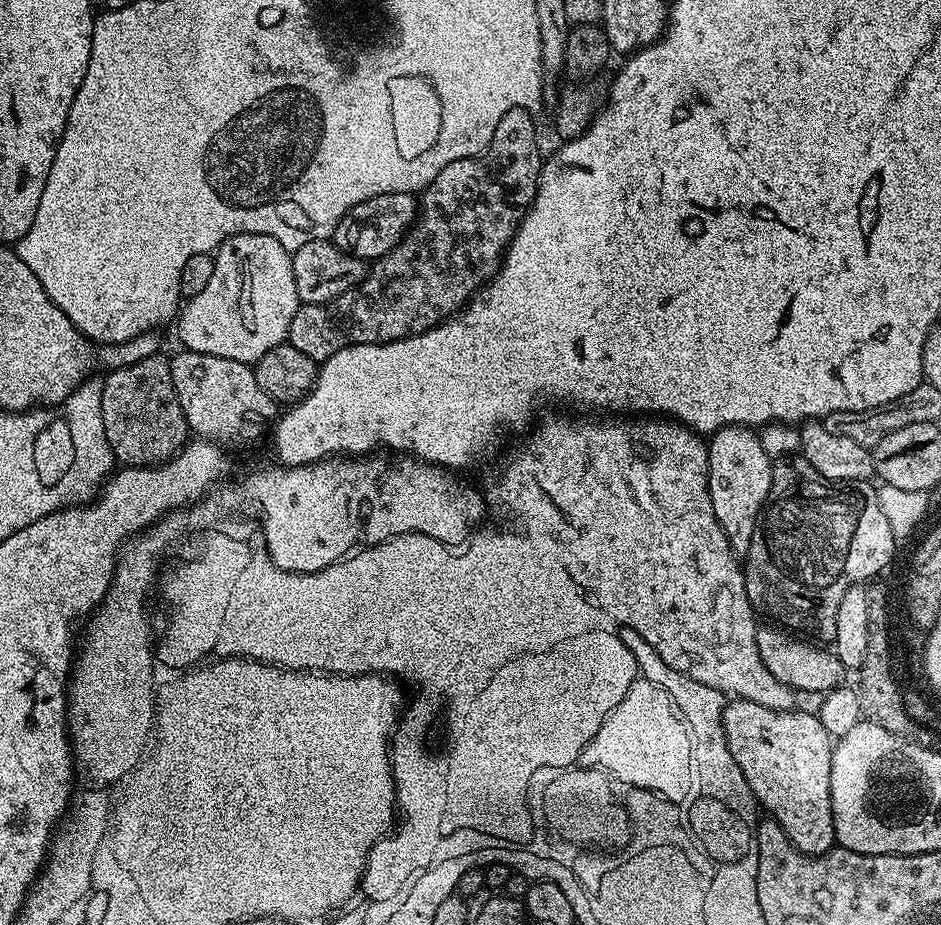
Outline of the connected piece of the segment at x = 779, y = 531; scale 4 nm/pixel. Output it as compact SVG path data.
M800 454L793 455L791 458L777 460L773 463L772 485L768 491L768 501L764 503L764 510L760 514L760 521L756 523L754 538L750 538L750 550L742 564L748 601L751 602L753 609L755 609L761 617L769 616L769 618L772 619L769 621L775 622L777 625L783 626L793 633L803 634L805 637L811 638L816 642L835 641L836 627L838 626L838 606L842 606L842 598L846 592L851 588L863 585L865 582L876 578L871 578L871 576L878 575L879 572L891 562L892 555L895 554L896 548L898 548L898 542L890 530L890 522L886 522L886 514L882 514L882 506L876 497L877 489L875 487L871 488L872 486L873 485L868 482L847 484L846 482L824 480L814 470L814 466L810 466L810 462L806 462L803 455Z

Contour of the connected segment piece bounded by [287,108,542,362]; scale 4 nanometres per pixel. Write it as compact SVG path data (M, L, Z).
M515 108L506 110L502 114L502 122L494 130L494 138L490 141L487 149L478 156L462 158L458 162L450 162L438 178L424 189L418 200L418 216L411 228L402 236L398 246L390 250L385 256L380 256L371 261L367 269L364 281L358 287L346 290L338 298L334 298L329 304L301 304L300 309L294 314L290 322L287 343L294 346L294 350L302 350L306 358L317 362L329 360L338 350L349 348L355 344L389 344L395 340L404 340L408 336L413 336L419 332L424 332L428 328L435 328L441 320L447 320L449 316L455 316L467 305L468 301L476 295L477 291L484 287L493 276L500 270L500 265L504 259L504 253L508 250L508 245L512 243L516 236L516 231L520 228L520 223L524 221L524 216L528 213L528 207L534 202L536 190L540 187L540 169L542 167L542 155L540 156L540 140L536 137L536 124L532 121L533 113L527 108Z

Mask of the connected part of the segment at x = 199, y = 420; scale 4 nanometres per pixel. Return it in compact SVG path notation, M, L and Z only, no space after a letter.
M180 350L176 357L171 357L170 374L174 378L174 390L178 394L178 402L189 429L201 440L210 440L221 446L248 444L251 440L258 439L267 428L269 431L277 419L276 401L270 398L270 394L266 394L266 390L262 390L262 386L258 386L255 371L247 364L234 362L230 358L218 358L214 354Z

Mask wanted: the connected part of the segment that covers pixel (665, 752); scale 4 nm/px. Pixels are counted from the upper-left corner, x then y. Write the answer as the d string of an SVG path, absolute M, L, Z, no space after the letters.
M638 678L630 690L626 690L626 698L622 698L606 722L602 722L598 734L594 734L590 746L582 753L579 767L599 768L613 781L621 780L629 789L635 784L644 784L644 788L660 788L660 792L668 792L672 800L680 800L680 796L688 796L688 788L692 788L692 752L688 752L688 736L684 736L684 728L680 728L682 721L683 716L666 690L654 682Z

